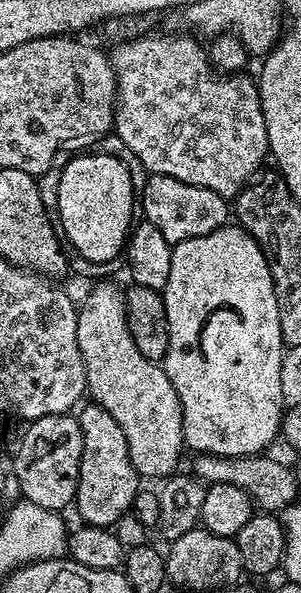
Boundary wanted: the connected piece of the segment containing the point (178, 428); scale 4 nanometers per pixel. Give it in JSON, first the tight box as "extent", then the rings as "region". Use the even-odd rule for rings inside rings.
{"extent":[77,283,185,481],"region":[[[101,283],[80,304],[77,312],[77,336],[79,337],[79,353],[83,353],[85,362],[85,385],[87,395],[94,403],[98,403],[115,421],[119,421],[119,429],[123,429],[123,437],[127,437],[127,449],[131,457],[131,465],[135,465],[138,476],[156,481],[165,481],[178,469],[181,451],[185,447],[183,433],[183,417],[181,402],[175,393],[175,385],[167,377],[164,366],[147,361],[143,353],[135,345],[129,332],[129,318],[125,316],[125,296],[122,288],[113,283]]]}

